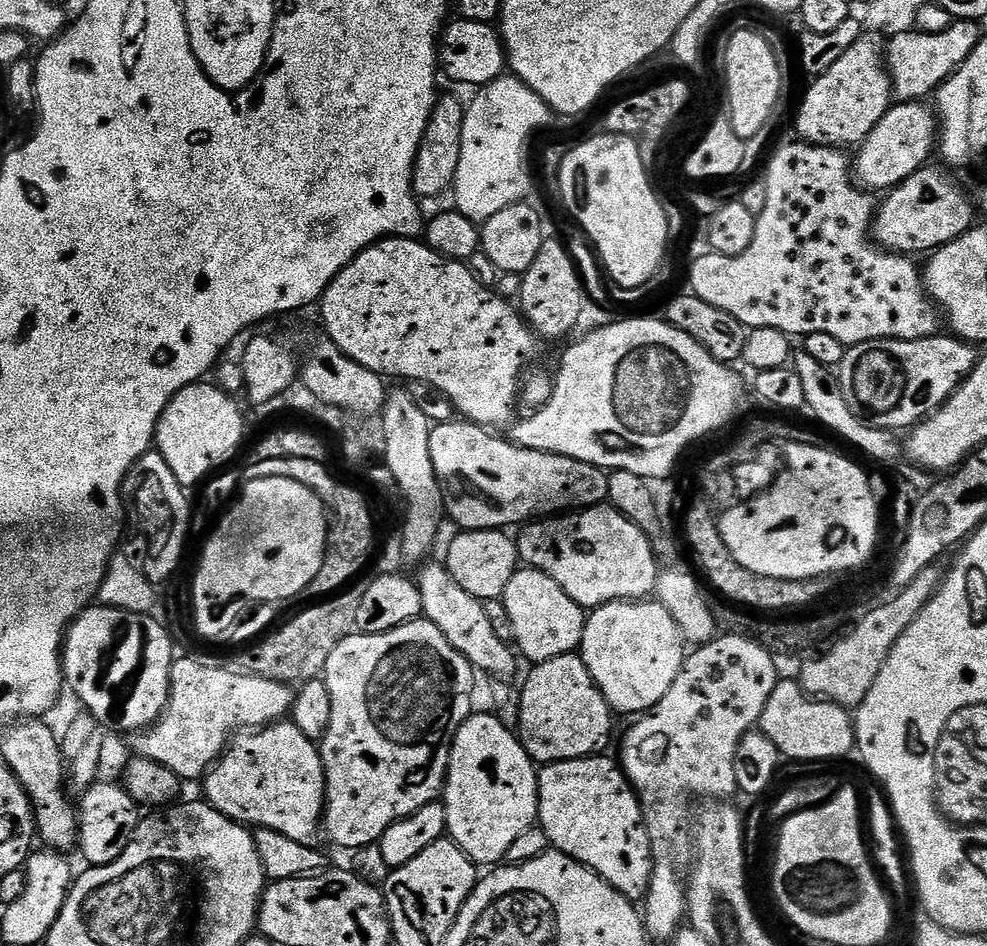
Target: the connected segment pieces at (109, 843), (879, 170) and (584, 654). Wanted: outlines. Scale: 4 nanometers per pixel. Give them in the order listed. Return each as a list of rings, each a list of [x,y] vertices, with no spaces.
[[[97,782],[79,797],[78,852],[84,855],[85,865],[95,866],[114,862],[124,853],[134,830],[140,825],[142,812],[135,798],[128,792],[127,787],[117,784]]]
[[[896,102],[889,107],[888,112],[870,130],[864,143],[859,145],[857,156],[854,156],[854,180],[865,190],[891,190],[900,184],[910,174],[929,163],[934,156],[938,144],[938,117],[931,107],[924,102]]]
[[[655,599],[615,600],[587,613],[578,655],[613,713],[636,718],[666,698],[684,664],[686,645],[666,606]]]

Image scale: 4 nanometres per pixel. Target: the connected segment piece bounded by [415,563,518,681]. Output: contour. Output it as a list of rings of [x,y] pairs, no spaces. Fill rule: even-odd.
[[[443,563],[427,564],[423,565],[425,568],[421,570],[420,576],[415,577],[418,590],[422,594],[426,619],[434,626],[438,626],[438,630],[442,630],[446,642],[450,642],[454,650],[463,654],[472,663],[475,671],[497,676],[499,680],[511,681],[512,675],[516,672],[517,653],[509,641],[498,638],[483,603],[466,594],[466,590],[462,590],[462,586],[454,582],[454,578]]]

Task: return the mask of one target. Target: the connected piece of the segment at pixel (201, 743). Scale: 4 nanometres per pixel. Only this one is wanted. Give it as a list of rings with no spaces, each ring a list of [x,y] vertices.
[[[196,660],[172,661],[172,693],[168,696],[168,707],[151,728],[137,732],[131,737],[132,748],[142,760],[153,760],[164,764],[181,781],[199,781],[208,769],[224,754],[234,734],[241,730],[259,730],[267,725],[283,721],[291,713],[294,692],[289,685],[279,684],[276,680],[267,680],[257,676],[230,674],[227,666],[207,668]]]

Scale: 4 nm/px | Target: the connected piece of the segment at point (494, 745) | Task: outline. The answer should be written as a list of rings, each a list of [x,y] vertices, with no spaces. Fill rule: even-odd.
[[[476,712],[457,730],[452,739],[448,759],[448,778],[444,781],[442,803],[446,810],[447,835],[471,858],[477,866],[496,866],[504,860],[518,834],[530,830],[540,815],[538,802],[538,768],[520,744],[520,737],[513,729],[502,726],[498,718],[488,712]]]

